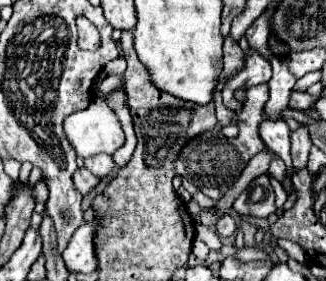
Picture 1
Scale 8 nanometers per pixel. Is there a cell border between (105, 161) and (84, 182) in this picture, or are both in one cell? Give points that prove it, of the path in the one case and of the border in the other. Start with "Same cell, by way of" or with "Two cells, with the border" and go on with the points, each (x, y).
Two cells, with the border (84, 167), (89, 172), (91, 172), (92, 175), (95, 175), (96, 179), (99, 179), (100, 181)

